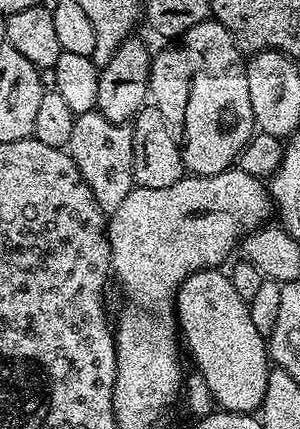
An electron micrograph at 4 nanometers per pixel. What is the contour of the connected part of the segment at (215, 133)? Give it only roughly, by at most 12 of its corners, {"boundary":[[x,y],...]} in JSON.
{"boundary":[[215,20],[152,60],[185,171],[233,169],[257,129],[245,55]]}

